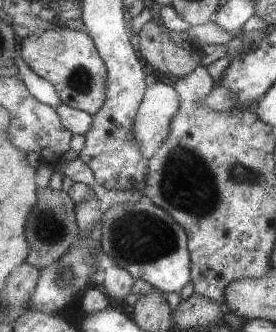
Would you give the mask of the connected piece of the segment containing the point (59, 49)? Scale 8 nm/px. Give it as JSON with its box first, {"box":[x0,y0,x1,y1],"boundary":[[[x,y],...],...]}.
{"box":[20,27,108,113],"boundary":[[[55,27],[44,30],[40,35],[32,34],[20,40],[20,56],[24,62],[56,86],[64,105],[90,113],[102,110],[106,102],[108,66],[96,48],[94,38],[84,30]]]}

